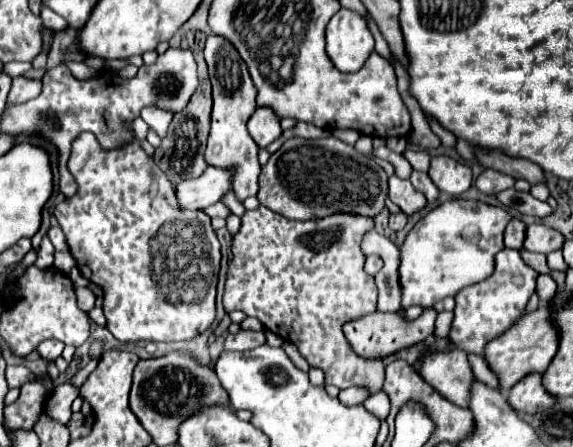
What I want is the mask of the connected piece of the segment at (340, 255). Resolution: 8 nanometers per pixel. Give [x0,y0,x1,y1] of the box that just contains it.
[223,207,385,393]

